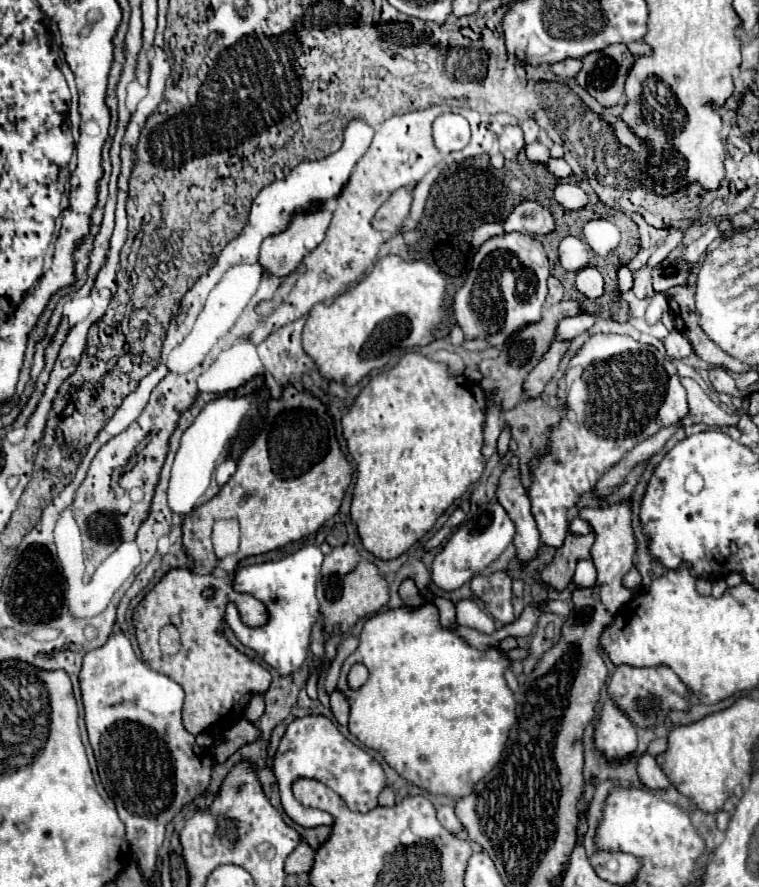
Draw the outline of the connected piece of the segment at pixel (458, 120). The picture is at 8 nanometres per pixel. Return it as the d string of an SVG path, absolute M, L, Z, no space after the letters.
M442 113L432 123L432 135L440 153L452 153L468 145L470 125L458 113Z

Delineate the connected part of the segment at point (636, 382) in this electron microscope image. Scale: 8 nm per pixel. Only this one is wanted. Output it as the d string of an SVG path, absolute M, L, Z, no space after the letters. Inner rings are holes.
M594 335L588 343L580 349L576 357L570 359L570 367L566 375L558 383L558 397L564 401L564 417L558 427L552 431L550 455L534 463L532 487L530 487L530 501L532 501L532 515L538 523L540 539L546 545L560 547L566 537L566 513L574 507L576 499L590 491L596 481L614 467L624 453L634 449L640 441L654 435L660 427L668 427L680 421L688 413L686 391L678 381L676 367L668 355L662 355L652 345L642 345L626 335Z

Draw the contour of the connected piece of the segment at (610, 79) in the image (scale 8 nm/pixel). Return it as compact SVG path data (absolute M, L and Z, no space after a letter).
M610 45L582 59L576 83L586 89L602 107L614 107L624 95L624 81L634 65L626 45Z

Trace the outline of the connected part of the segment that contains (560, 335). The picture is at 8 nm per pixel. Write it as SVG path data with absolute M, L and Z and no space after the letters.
M580 313L576 317L562 319L556 331L556 339L574 339L580 333L588 331L594 323L596 323L596 315L588 315L588 313Z

